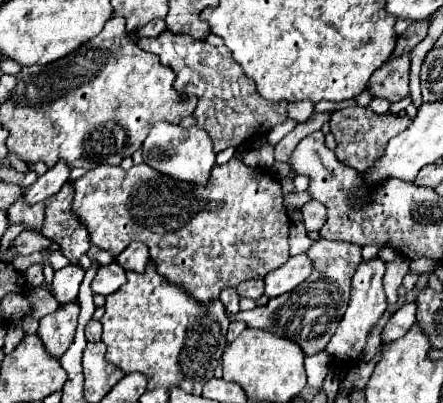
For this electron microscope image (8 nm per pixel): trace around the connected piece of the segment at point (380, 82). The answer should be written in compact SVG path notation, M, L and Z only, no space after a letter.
M409 54L389 58L369 80L369 90L375 98L397 102L409 94Z

